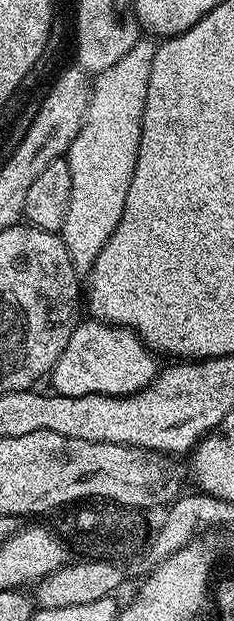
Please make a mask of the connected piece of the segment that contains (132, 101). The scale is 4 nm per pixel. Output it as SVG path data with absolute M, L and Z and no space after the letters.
M142 38L127 50L127 54L123 54L123 58L119 58L119 62L115 62L115 66L96 73L91 84L85 124L69 147L71 202L59 235L78 273L87 274L92 270L95 258L99 258L107 240L115 234L119 218L123 218L127 190L131 190L131 178L139 158L147 78L151 78L151 62L155 62L156 49L157 44L152 39Z

